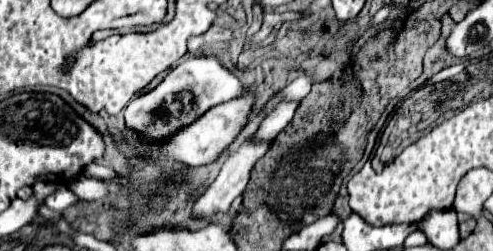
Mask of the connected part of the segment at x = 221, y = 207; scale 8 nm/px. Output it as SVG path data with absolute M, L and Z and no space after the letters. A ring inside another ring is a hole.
M244 142L236 154L232 154L222 166L218 178L210 184L210 188L194 202L192 216L204 218L212 214L226 214L236 196L240 196L250 180L250 170L258 158L264 156L270 142L252 144Z

